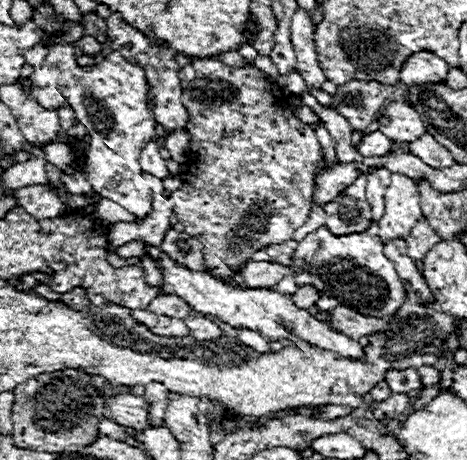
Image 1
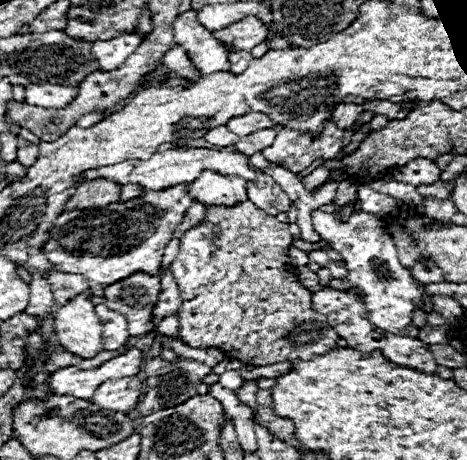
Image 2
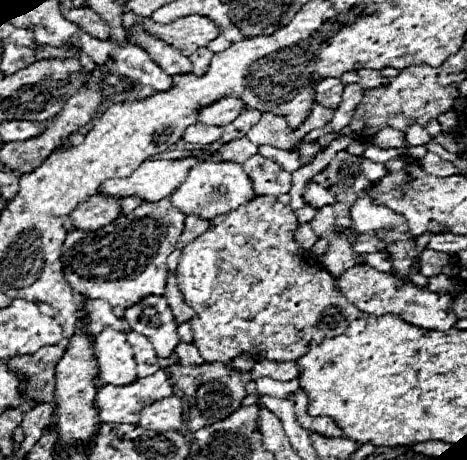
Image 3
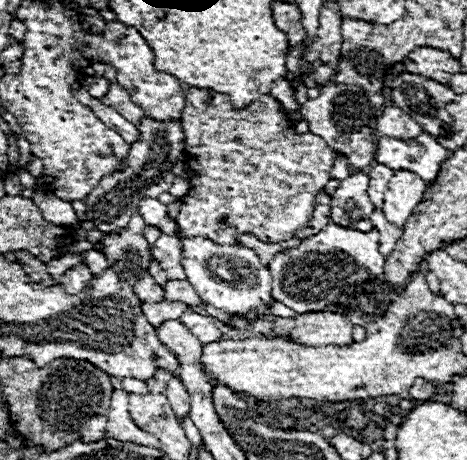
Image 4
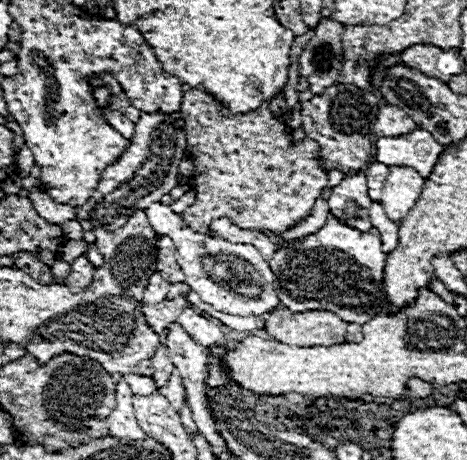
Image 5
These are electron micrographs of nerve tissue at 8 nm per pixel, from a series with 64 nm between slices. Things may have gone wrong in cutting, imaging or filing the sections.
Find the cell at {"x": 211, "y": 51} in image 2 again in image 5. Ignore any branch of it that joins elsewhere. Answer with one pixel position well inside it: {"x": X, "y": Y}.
{"x": 175, "y": 392}

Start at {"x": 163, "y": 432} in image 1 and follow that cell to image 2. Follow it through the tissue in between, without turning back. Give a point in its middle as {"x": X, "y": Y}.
{"x": 215, "y": 16}

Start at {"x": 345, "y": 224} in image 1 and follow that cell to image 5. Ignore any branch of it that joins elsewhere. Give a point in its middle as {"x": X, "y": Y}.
{"x": 349, "y": 203}

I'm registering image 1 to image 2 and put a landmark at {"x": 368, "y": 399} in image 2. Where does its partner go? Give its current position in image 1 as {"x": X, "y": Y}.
{"x": 183, "y": 5}

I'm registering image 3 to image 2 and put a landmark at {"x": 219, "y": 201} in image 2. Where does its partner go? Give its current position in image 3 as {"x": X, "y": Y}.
{"x": 216, "y": 202}

